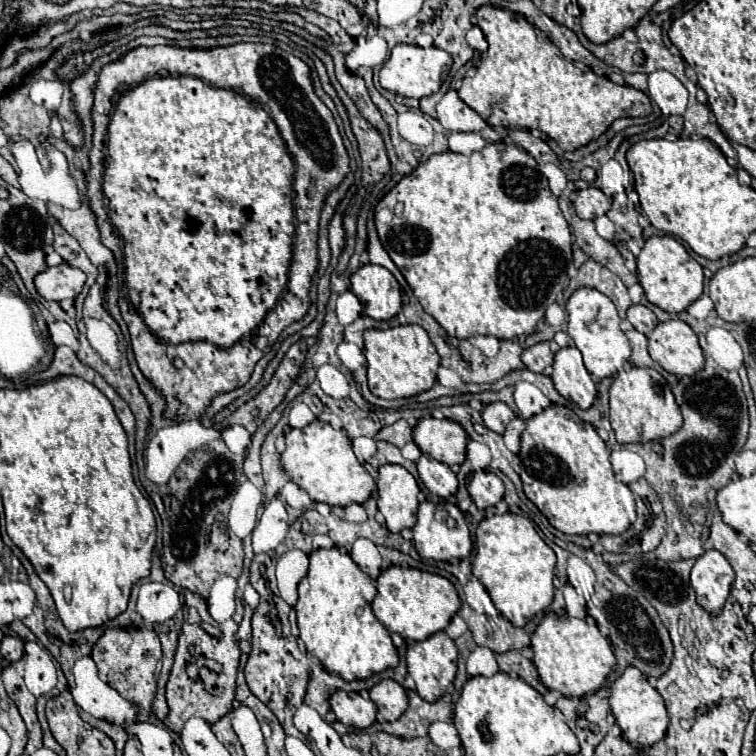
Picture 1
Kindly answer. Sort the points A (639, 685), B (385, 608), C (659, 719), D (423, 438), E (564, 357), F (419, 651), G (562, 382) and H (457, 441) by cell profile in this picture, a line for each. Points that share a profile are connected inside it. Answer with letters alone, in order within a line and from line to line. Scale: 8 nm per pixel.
A C
B
D H
E G
F

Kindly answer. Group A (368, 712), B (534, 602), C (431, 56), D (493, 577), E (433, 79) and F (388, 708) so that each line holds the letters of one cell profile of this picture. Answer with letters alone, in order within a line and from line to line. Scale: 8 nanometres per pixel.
A
B D
C E
F

